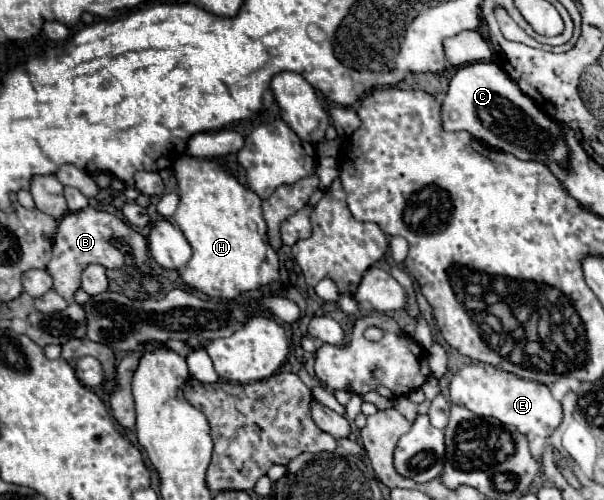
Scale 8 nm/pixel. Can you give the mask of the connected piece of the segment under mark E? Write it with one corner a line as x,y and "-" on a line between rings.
469,364
461,368
451,380
451,402
457,406
465,406
475,414
493,416
503,424
515,426
527,440
533,438
549,438
553,430
563,420
561,402
551,396
549,386
541,382
531,382
517,378
501,368
489,364

